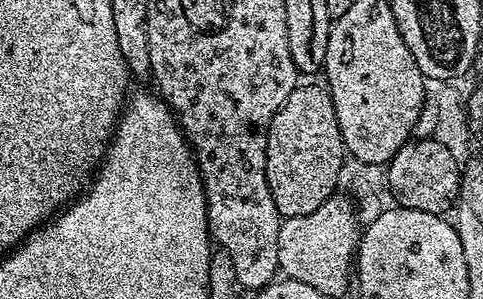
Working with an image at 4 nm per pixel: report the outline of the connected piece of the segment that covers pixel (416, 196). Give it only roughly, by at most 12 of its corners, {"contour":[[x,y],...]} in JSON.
{"contour":[[434,139],[406,143],[387,165],[400,208],[448,214],[458,157]]}

